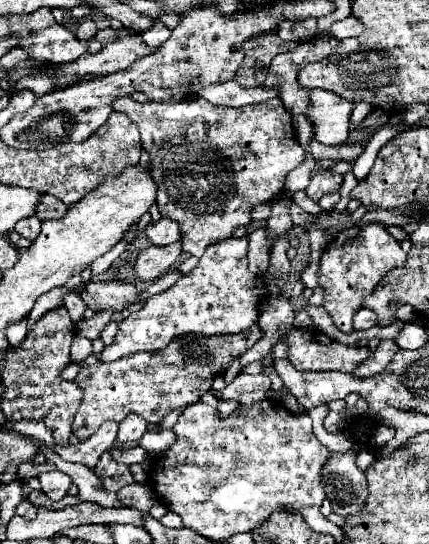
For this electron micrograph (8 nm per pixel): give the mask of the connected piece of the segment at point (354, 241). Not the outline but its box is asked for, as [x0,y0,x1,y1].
[318,223,406,331]

